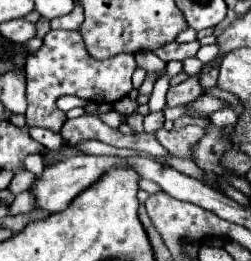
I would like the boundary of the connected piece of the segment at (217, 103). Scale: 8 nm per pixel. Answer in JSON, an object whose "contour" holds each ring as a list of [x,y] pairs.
{"contour":[[[202,95],[202,97],[198,97],[196,101],[192,101],[188,107],[190,107],[190,109],[196,109],[196,111],[204,111],[204,113],[214,113],[214,111],[226,107],[226,103],[224,103],[222,99],[218,99],[218,97]]]}

